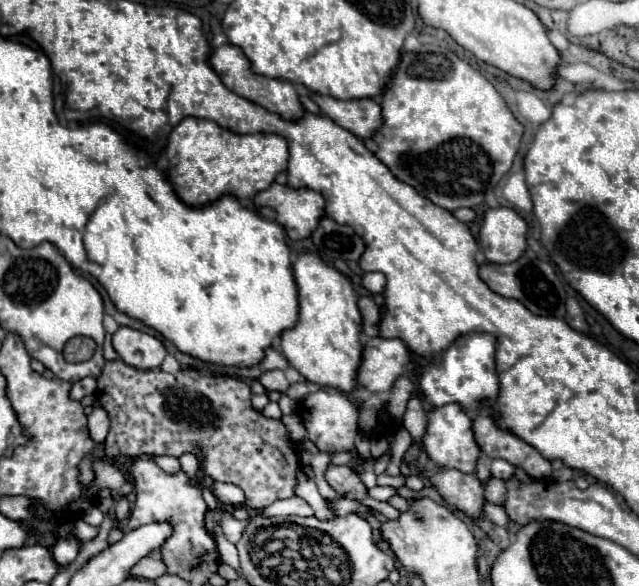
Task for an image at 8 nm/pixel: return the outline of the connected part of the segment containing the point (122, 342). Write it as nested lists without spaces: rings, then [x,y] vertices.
[[[120,327],[112,337],[112,345],[118,357],[136,369],[156,369],[166,357],[162,341],[130,327]]]

